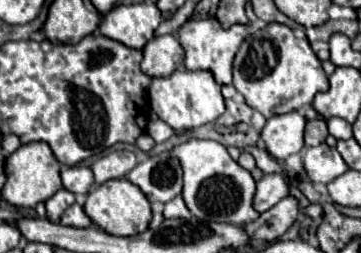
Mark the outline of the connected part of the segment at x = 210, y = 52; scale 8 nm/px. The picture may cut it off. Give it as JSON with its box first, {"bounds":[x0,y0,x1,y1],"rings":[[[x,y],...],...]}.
{"bounds":[179,19,247,85],"rings":[[[201,19],[201,21],[187,21],[179,29],[179,43],[185,51],[185,69],[187,71],[211,71],[215,81],[219,85],[229,85],[231,83],[231,63],[237,53],[237,47],[241,45],[243,37],[247,33],[247,27],[231,27],[225,31],[217,19]]]}

